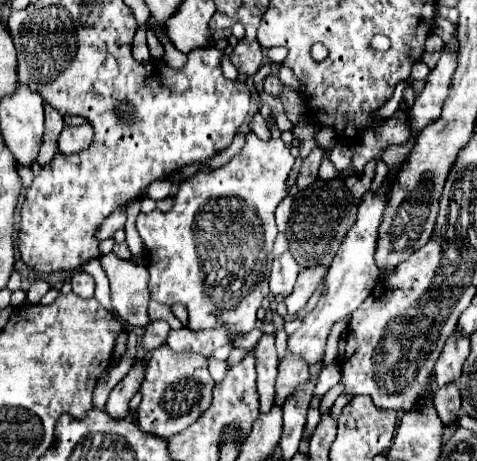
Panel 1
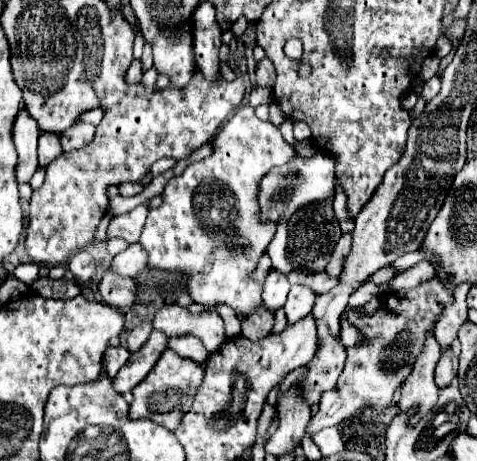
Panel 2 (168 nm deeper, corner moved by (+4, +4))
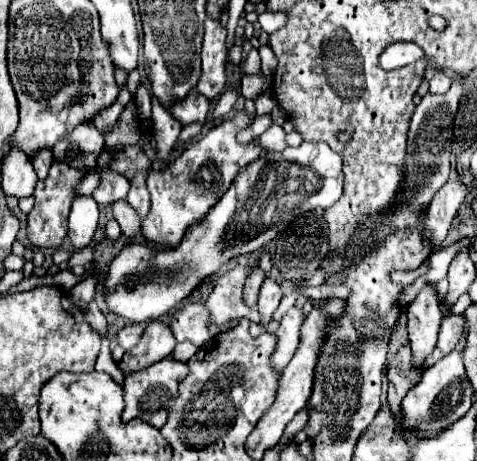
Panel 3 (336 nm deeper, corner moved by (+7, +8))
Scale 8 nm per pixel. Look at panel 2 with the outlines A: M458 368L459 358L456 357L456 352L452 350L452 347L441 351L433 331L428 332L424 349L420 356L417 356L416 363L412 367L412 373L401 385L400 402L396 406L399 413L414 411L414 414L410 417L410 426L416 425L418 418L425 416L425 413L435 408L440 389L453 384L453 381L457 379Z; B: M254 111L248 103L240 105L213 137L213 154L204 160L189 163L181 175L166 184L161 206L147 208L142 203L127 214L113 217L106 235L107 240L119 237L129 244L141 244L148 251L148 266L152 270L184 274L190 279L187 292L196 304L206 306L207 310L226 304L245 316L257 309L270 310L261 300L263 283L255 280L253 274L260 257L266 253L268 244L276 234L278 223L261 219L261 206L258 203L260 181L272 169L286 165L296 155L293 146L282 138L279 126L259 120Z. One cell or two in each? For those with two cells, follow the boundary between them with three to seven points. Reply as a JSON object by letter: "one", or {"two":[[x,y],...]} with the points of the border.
{"A":{"two":[[442,351],[434,369],[434,383],[439,389]]},"B":{"two":[[149,208],[138,239],[139,242]]}}

